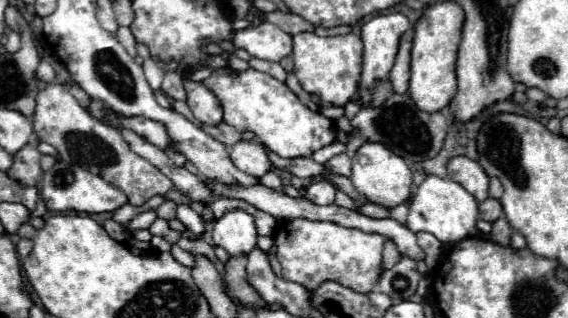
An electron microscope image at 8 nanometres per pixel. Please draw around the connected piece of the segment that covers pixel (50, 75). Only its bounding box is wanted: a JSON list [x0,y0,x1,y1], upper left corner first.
[37,61,55,83]

